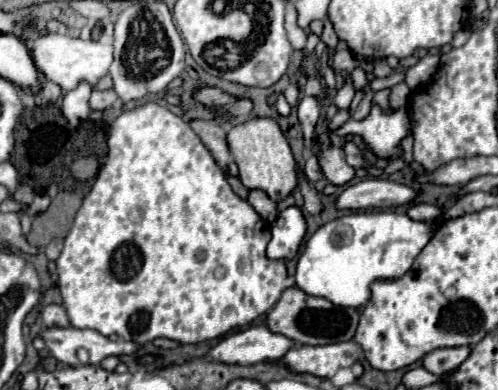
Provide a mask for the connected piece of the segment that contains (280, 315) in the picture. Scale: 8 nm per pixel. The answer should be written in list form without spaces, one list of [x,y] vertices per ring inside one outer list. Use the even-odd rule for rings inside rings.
[[[290,287],[282,293],[280,301],[274,305],[272,311],[268,311],[266,325],[270,331],[280,333],[284,337],[290,337],[298,341],[300,345],[326,345],[326,343],[340,343],[340,341],[352,341],[356,327],[360,321],[360,311],[354,307],[338,307],[334,311],[334,303],[322,297],[312,297],[298,287]]]

